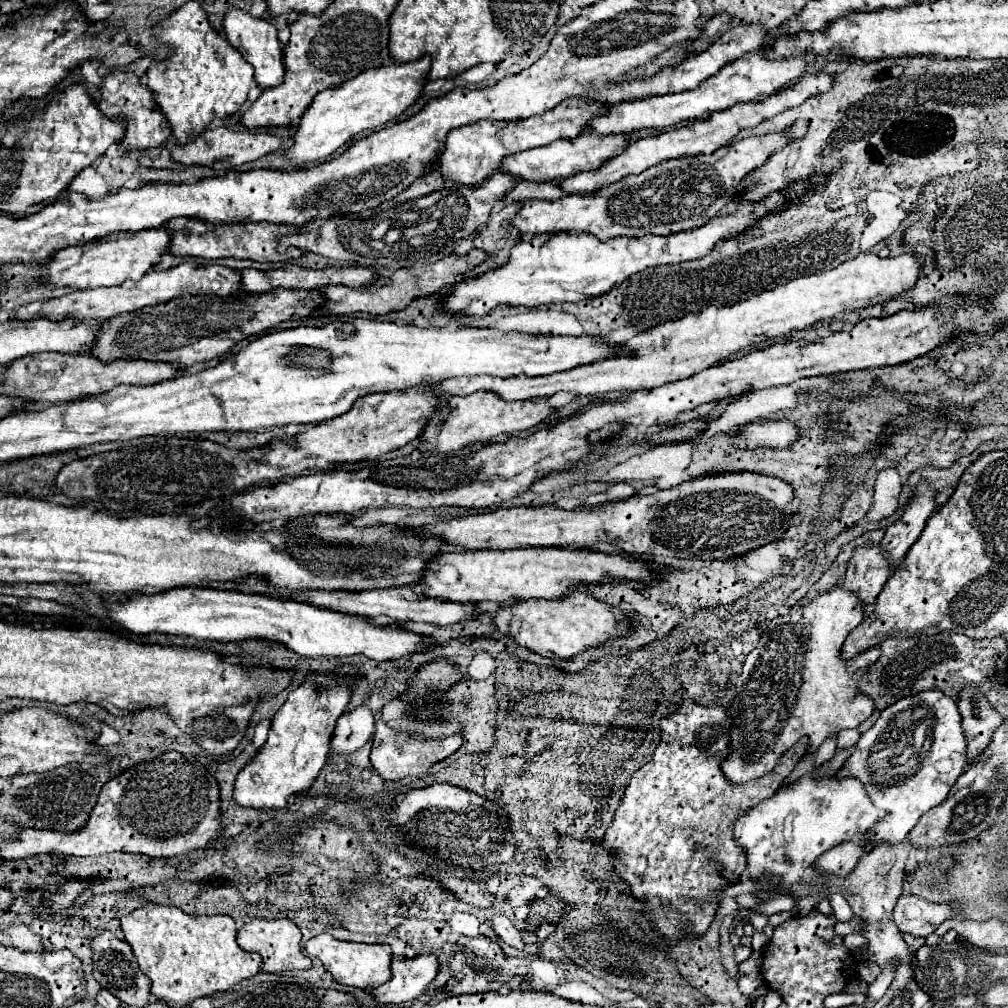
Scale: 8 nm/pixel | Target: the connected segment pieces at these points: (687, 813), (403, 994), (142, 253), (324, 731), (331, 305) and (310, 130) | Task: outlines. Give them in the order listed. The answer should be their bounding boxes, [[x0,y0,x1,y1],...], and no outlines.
[[602,700,808,944],[370,954,438,1006],[44,226,172,288],[234,674,350,808],[322,250,488,316],[288,56,430,166]]

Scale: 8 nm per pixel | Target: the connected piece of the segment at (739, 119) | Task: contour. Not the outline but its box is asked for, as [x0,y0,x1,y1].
[562,72,834,194]

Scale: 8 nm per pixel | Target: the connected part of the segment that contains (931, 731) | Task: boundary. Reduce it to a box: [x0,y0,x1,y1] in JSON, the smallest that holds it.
[836,690,966,850]

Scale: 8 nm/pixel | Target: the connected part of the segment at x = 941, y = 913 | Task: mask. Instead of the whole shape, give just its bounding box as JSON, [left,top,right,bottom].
[892,894,958,936]

